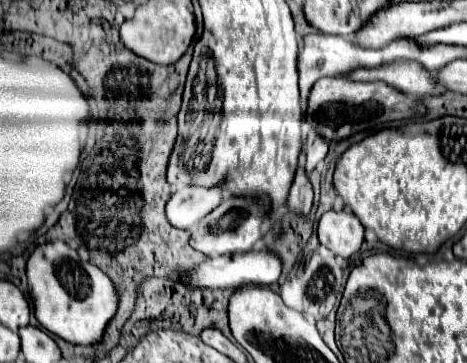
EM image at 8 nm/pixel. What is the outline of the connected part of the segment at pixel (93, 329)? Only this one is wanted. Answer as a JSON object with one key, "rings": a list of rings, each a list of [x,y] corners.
{"rings":[[[52,241],[34,249],[26,265],[26,275],[34,313],[44,329],[74,345],[96,345],[102,341],[120,299],[116,285],[112,285],[112,279],[100,267],[82,261],[66,243]]]}

